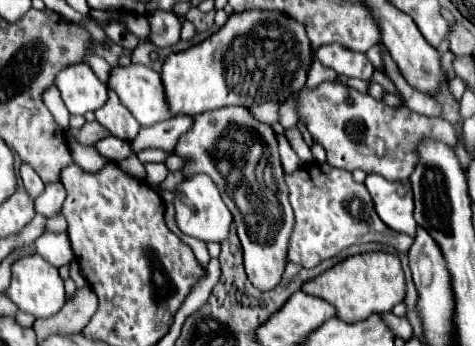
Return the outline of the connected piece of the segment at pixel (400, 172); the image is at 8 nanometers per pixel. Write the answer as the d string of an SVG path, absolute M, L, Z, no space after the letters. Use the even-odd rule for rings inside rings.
M323 82L315 90L303 88L295 96L299 98L299 118L305 120L313 140L317 140L325 148L327 162L335 168L343 168L349 172L361 168L367 174L375 172L375 174L385 176L387 180L405 180L405 178L409 178L409 174L415 168L415 146L423 138L431 136L431 138L443 140L449 146L457 146L457 142L459 142L455 128L447 120L415 114L403 104L401 104L401 108L389 108L381 100L375 100L369 94L361 94L357 90L351 90L341 82Z

